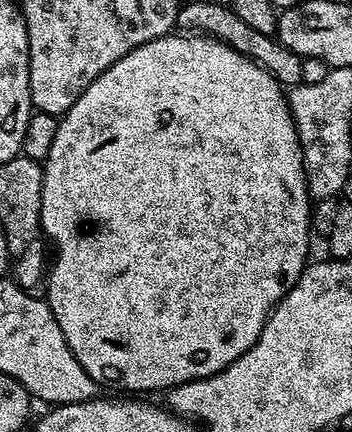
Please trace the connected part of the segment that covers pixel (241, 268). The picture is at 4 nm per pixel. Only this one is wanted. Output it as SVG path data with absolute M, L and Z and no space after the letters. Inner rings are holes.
M189 32L165 34L163 38L157 38L148 44L140 44L140 48L132 48L132 52L120 56L120 60L116 60L116 64L112 64L107 70L100 72L100 76L96 76L96 80L92 80L92 84L88 84L88 88L80 96L80 100L76 100L76 104L72 104L72 108L61 115L56 140L52 140L52 152L48 152L42 172L42 231L46 233L47 239L52 243L53 250L52 265L49 267L48 277L44 283L44 301L52 308L52 316L56 316L56 324L60 324L60 332L64 332L64 340L68 344L68 348L72 348L76 360L80 360L80 368L84 368L84 372L88 372L88 376L92 376L92 380L103 387L123 386L126 390L165 392L185 382L207 378L224 368L228 368L228 364L232 364L232 360L244 356L244 352L248 352L248 348L252 348L252 344L256 344L270 311L294 287L296 280L306 269L308 265L306 253L310 250L310 236L312 237L311 209L310 190L306 187L306 165L302 159L302 149L294 117L290 111L288 94L282 83L277 82L263 66L256 65L251 58L244 57L240 52L236 52L231 46L220 41L219 38Z

